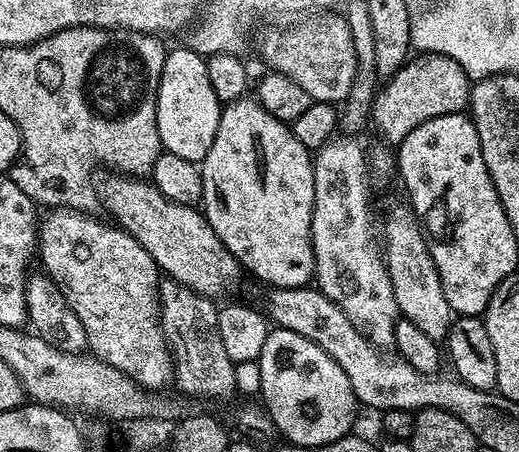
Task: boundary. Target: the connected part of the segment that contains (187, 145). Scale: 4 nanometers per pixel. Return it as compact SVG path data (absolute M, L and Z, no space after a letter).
M187 47L171 48L160 75L156 103L156 123L163 150L180 155L180 159L202 162L204 155L208 155L208 147L212 147L212 139L216 139L222 107L223 102L216 99L216 91L212 91L212 83L208 80L206 57Z

